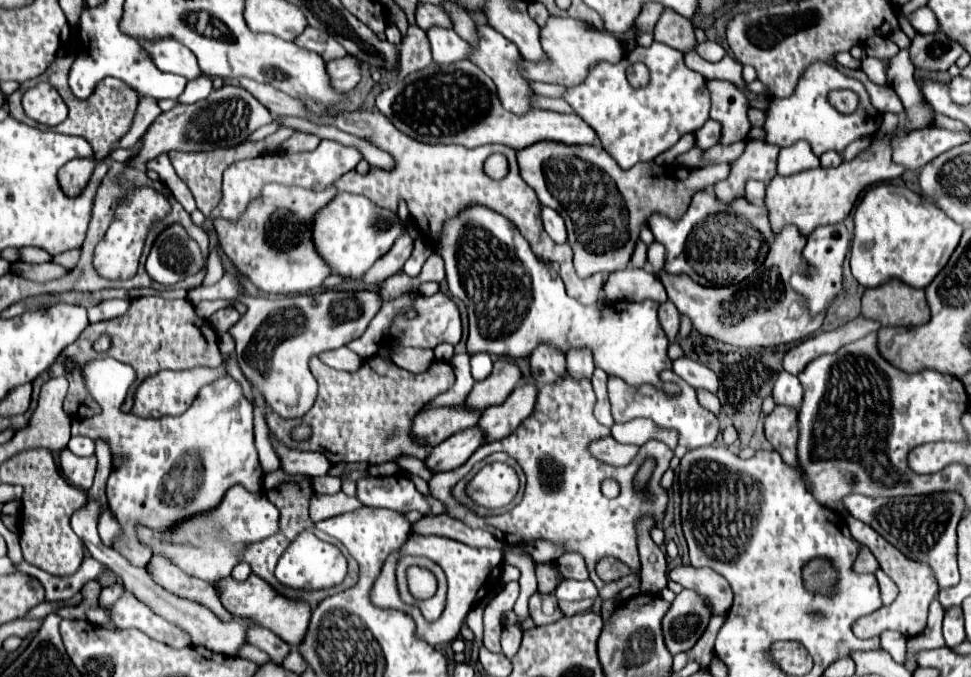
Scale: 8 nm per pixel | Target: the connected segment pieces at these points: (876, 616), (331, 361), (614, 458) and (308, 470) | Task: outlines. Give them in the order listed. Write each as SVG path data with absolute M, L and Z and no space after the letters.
M847 517L847 525L851 529L851 535L855 539L859 539L859 543L863 543L879 561L879 567L893 579L893 583L899 587L899 597L887 605L877 609L875 613L859 619L853 627L853 633L861 639L879 635L885 629L893 629L893 631L901 631L905 637L915 637L925 629L927 623L927 609L929 603L933 601L933 597L937 595L939 587L937 581L933 579L933 571L929 571L929 567L925 567L925 563L913 563L913 559L907 559L901 555L901 551L897 551L895 547L891 547L891 543L887 543L875 529L871 529L869 525L865 525L863 521L857 521L855 517Z
M347 347L333 349L333 351L323 351L319 357L329 367L341 369L341 371L357 371L361 367L361 363L363 363L363 359L357 353L353 353L351 349L347 349Z
M611 435L589 443L589 453L609 465L627 465L637 455L637 451L639 451L637 445L623 445L615 441Z
M269 433L269 439L271 439L273 449L279 455L281 469L287 475L309 475L309 477L317 477L317 475L327 475L327 471L331 469L331 463L329 463L329 459L323 453L289 449L273 433Z

